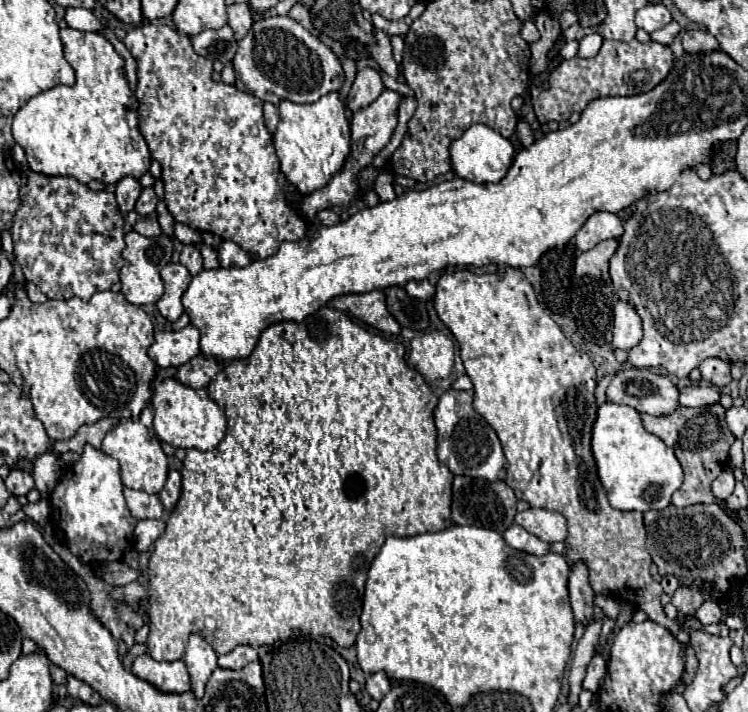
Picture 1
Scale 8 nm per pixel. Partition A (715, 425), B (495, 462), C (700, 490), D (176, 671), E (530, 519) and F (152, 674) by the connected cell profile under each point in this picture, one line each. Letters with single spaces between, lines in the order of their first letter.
A C
B
D F
E

